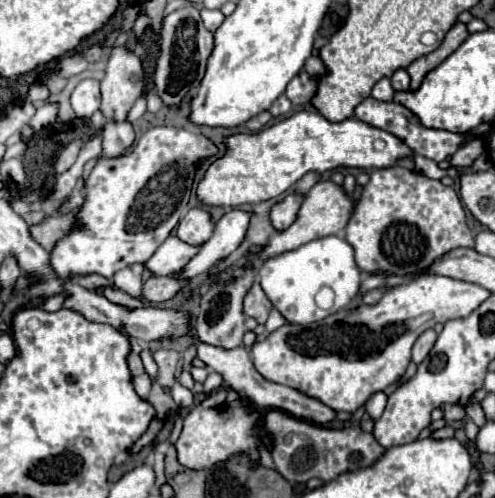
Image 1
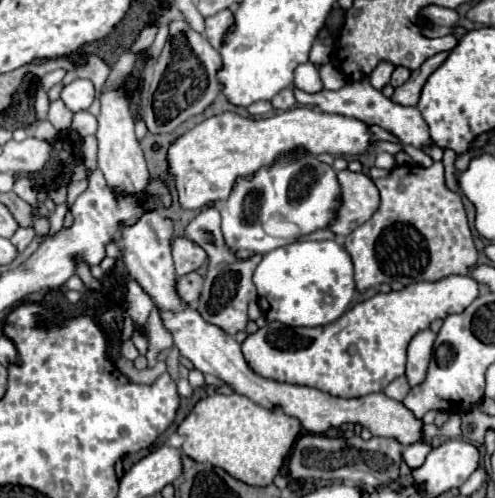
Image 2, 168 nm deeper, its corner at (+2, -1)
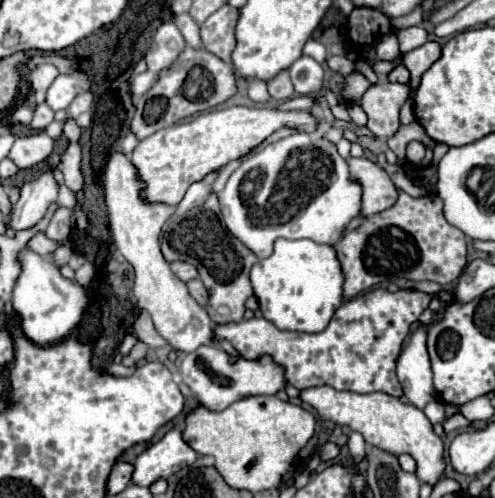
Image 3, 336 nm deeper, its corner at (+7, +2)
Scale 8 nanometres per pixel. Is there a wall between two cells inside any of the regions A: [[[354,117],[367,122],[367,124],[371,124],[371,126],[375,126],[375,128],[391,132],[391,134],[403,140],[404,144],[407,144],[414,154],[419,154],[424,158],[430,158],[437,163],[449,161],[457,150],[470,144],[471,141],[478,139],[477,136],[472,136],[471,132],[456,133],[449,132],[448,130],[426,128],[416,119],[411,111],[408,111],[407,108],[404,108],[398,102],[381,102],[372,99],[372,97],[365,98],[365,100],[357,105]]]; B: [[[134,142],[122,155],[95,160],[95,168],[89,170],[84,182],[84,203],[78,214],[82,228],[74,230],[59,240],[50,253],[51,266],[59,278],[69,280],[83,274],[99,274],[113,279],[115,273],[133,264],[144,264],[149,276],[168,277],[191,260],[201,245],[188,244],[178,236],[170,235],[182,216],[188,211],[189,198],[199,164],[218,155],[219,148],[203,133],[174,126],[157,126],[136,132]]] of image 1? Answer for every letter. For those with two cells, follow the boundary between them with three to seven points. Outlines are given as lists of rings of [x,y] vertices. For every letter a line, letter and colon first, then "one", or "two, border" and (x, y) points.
A: one
B: two, border (170, 235), (144, 262), (144, 265)

